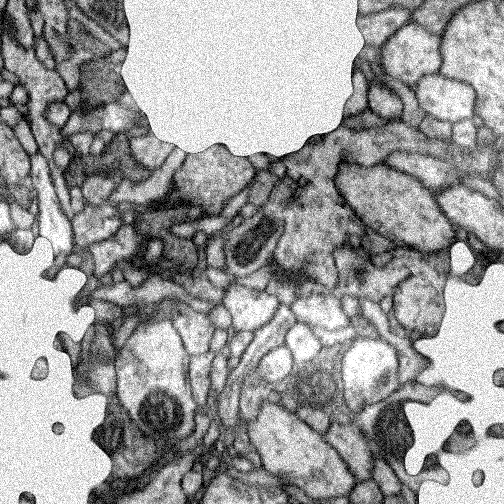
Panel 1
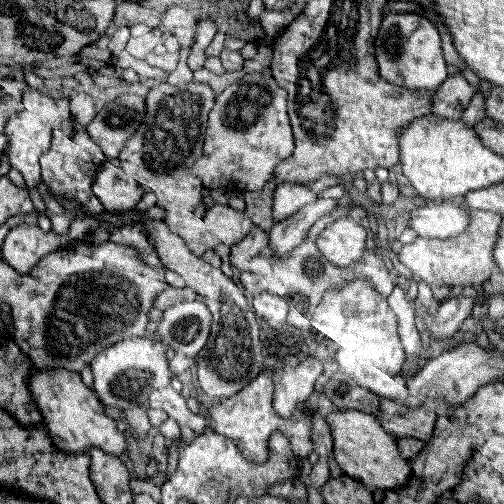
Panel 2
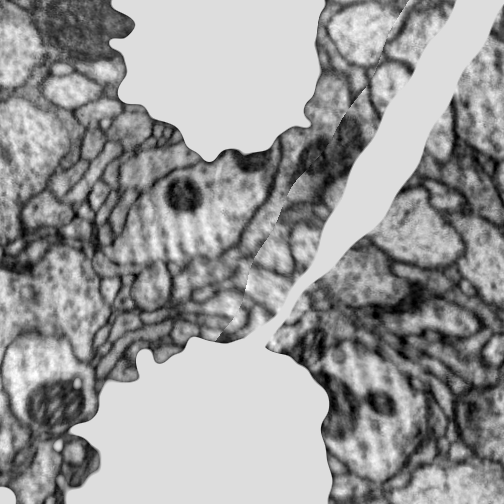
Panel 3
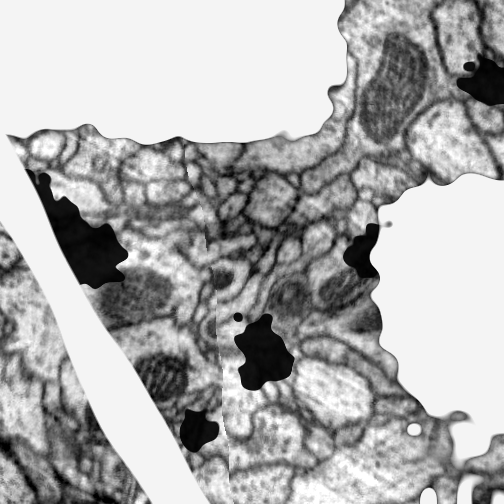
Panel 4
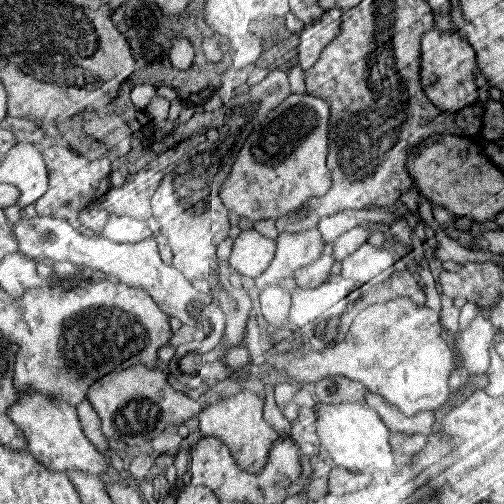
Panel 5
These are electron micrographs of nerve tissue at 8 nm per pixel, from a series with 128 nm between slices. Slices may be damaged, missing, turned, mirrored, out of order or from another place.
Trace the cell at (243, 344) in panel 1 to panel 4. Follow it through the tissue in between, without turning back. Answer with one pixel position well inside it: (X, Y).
(226, 246)

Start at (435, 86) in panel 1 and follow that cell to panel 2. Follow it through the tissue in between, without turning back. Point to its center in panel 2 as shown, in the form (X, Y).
(408, 50)

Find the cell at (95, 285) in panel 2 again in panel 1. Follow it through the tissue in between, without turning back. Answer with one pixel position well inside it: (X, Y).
(196, 330)

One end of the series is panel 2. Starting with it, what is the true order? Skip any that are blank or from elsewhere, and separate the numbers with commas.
2, 5, 4, 3, 1

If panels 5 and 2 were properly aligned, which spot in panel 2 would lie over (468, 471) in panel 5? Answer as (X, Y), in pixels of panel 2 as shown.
(462, 470)

